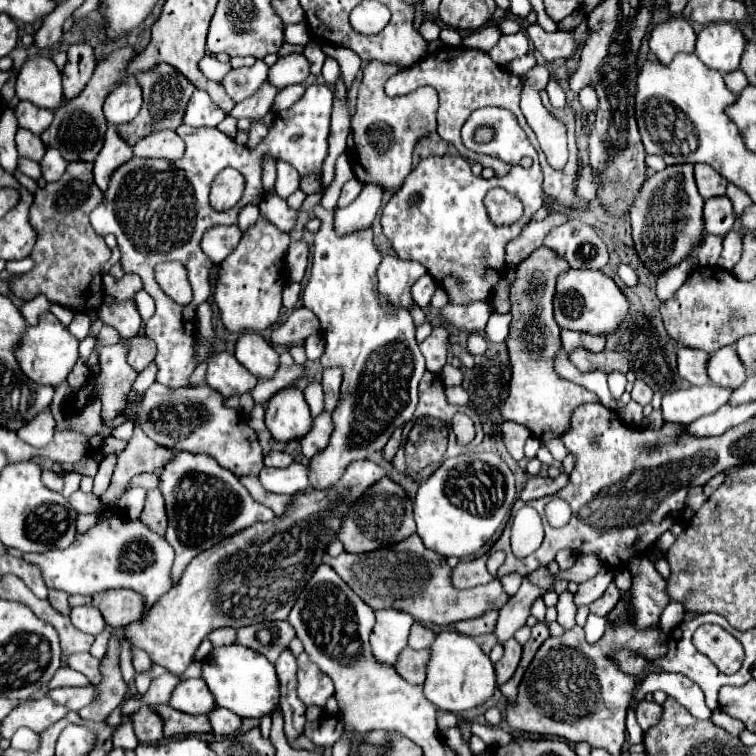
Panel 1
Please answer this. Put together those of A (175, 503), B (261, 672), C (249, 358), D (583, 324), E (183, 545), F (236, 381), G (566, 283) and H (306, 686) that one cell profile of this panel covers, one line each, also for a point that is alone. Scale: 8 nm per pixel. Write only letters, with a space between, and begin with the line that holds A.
A E
B
C
D G
F
H

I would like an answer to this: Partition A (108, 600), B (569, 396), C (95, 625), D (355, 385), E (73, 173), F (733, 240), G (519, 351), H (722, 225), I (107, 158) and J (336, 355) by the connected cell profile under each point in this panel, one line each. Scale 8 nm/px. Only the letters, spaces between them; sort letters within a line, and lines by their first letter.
A
B G
C
D J
E
F
H
I

